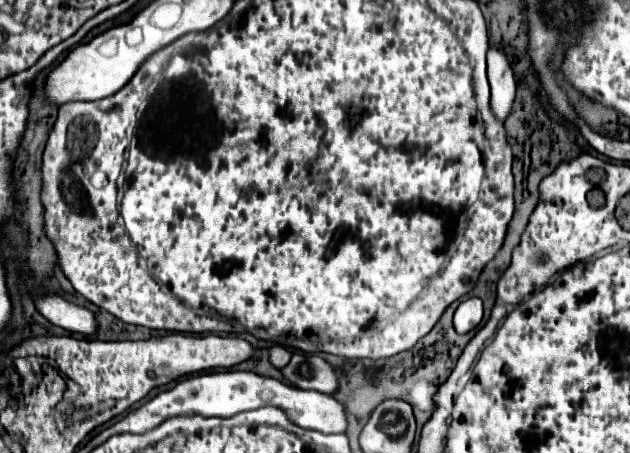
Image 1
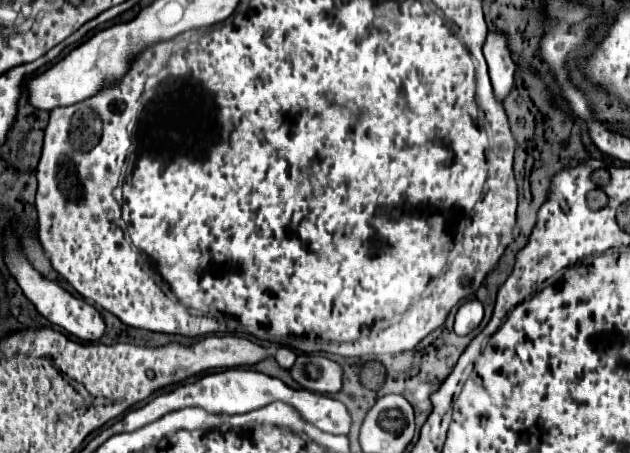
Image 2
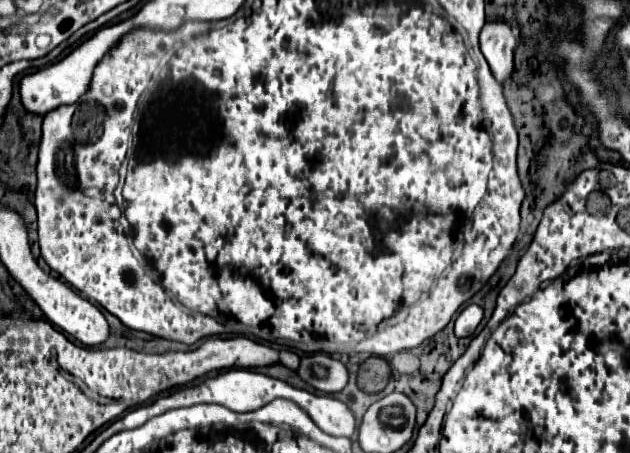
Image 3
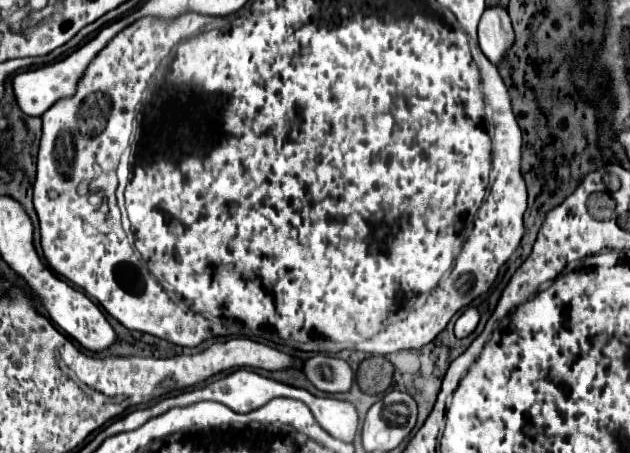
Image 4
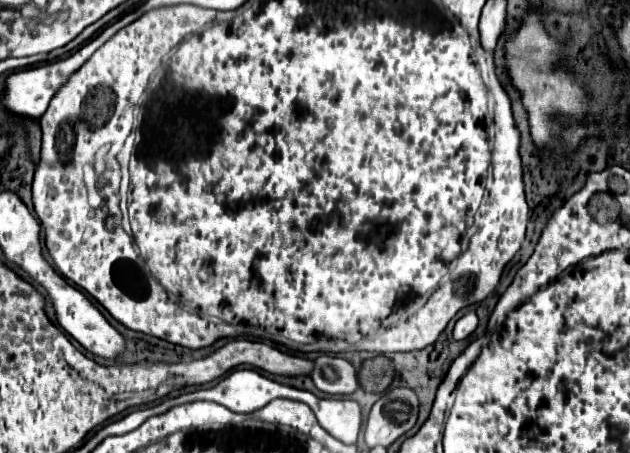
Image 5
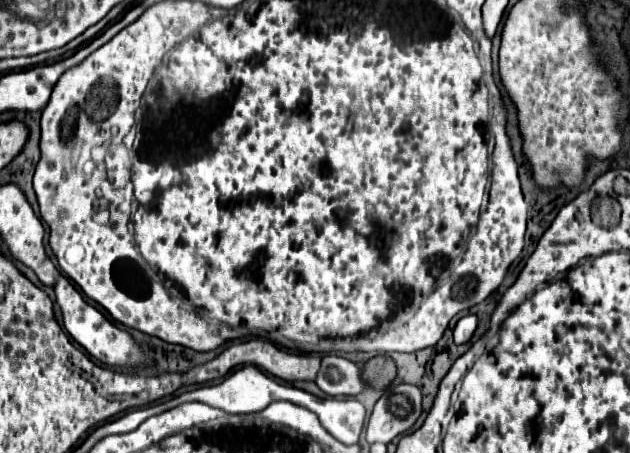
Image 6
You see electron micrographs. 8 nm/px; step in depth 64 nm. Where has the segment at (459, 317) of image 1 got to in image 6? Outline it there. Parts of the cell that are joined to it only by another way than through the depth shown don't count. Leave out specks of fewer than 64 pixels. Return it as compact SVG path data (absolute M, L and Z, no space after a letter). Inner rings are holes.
M468 314L468 316L460 318L458 324L456 324L456 328L454 328L454 342L456 344L468 342L472 338L474 330L476 330L476 324L478 324L478 320L476 320L474 314Z

